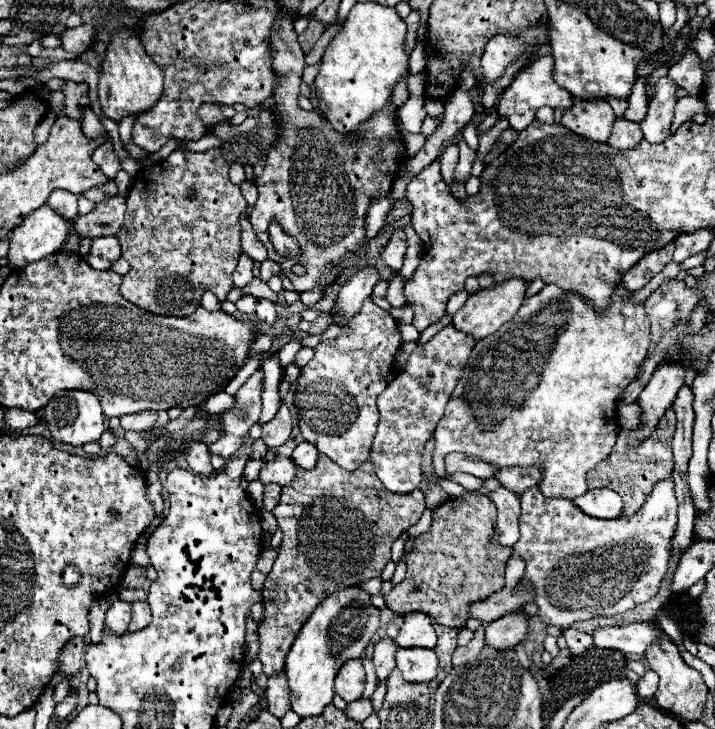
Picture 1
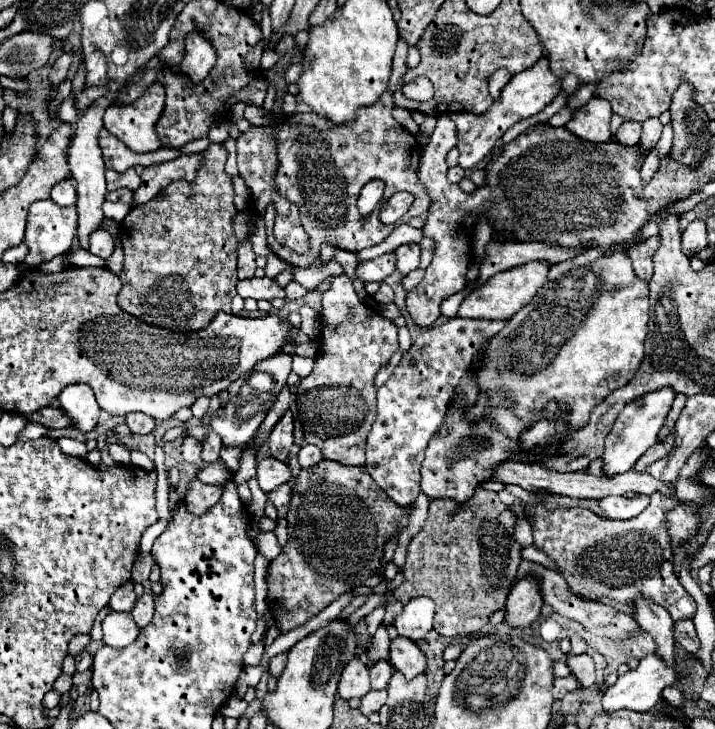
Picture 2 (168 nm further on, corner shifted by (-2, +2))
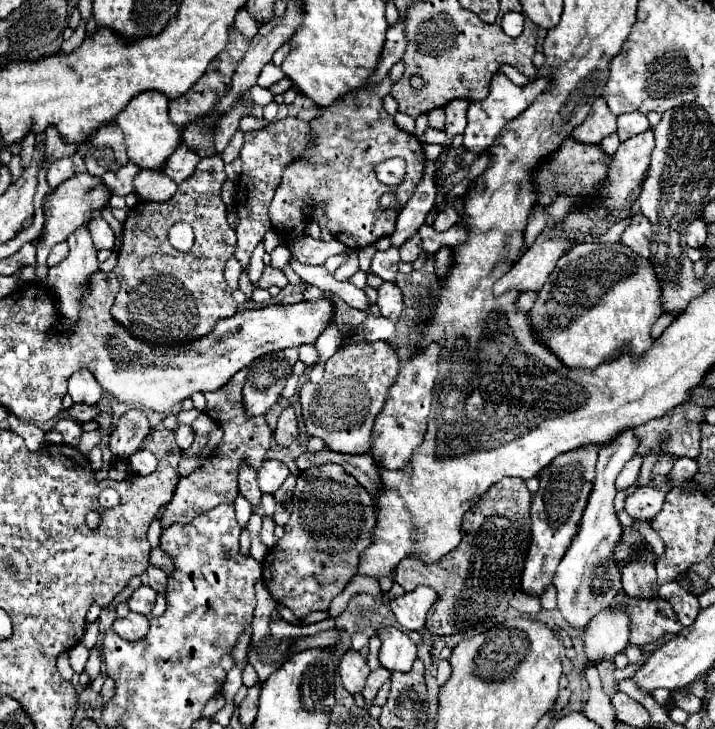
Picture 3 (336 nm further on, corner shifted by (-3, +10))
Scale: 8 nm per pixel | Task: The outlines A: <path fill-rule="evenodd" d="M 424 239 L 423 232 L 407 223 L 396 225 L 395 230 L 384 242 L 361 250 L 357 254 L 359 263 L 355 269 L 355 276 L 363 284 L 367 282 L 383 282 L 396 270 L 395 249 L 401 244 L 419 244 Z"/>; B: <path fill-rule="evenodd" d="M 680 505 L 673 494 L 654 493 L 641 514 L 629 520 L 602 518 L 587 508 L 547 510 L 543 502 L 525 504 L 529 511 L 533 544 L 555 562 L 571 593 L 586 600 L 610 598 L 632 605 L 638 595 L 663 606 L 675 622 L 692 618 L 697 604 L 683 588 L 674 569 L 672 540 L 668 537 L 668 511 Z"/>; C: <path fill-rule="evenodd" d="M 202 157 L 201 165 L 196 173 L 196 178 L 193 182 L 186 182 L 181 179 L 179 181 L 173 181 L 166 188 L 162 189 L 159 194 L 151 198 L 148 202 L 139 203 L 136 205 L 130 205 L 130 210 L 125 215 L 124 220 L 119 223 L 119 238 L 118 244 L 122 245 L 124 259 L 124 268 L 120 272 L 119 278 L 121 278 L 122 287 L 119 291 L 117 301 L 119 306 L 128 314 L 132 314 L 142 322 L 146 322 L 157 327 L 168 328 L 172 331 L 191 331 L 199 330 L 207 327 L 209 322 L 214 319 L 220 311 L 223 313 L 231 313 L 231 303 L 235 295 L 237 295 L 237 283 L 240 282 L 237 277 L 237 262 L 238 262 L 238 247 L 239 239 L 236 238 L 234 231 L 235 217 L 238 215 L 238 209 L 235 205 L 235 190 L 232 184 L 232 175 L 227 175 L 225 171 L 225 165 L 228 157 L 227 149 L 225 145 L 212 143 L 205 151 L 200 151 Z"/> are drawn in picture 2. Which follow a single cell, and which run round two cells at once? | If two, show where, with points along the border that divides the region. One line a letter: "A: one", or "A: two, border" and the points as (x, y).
A: two, border (393, 253), (382, 253), (359, 262)
B: one
C: one

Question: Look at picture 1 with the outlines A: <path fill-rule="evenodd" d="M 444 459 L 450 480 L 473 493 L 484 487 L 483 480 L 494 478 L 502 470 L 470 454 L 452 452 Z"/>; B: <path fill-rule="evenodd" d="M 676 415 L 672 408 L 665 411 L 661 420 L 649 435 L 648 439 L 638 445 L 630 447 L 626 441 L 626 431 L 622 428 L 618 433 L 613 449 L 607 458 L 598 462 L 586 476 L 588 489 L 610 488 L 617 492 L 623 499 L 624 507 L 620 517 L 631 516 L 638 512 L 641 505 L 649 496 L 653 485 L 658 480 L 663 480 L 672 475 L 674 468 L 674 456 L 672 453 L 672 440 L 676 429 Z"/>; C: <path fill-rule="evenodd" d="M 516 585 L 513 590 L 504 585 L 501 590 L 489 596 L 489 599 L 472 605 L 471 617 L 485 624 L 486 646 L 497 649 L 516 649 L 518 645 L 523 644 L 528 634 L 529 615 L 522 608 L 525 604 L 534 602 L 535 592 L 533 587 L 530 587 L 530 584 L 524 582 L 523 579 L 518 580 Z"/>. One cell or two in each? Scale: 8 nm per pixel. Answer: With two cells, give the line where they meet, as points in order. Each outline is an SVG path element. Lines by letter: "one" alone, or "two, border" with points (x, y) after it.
A: two, border (449, 476), (456, 472), (466, 472), (482, 480)
B: one
C: two, border (521, 609), (509, 611), (485, 624)

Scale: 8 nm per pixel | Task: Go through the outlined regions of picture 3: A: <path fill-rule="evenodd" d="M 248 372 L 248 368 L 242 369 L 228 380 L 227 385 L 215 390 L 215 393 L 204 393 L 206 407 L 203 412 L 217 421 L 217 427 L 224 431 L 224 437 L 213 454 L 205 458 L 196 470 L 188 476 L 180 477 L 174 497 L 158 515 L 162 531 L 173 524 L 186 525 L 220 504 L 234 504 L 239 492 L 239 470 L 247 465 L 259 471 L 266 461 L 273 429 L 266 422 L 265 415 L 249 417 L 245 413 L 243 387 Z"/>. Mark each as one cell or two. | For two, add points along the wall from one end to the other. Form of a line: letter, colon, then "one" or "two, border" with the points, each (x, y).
A: one

